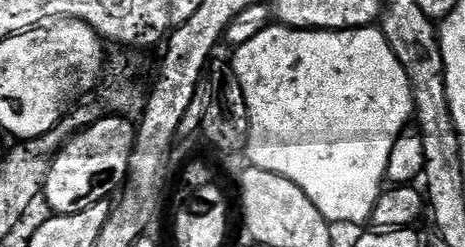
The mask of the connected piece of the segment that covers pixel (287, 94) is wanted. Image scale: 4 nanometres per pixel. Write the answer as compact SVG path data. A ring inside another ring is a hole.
M272 26L261 30L257 38L249 38L249 42L238 45L234 49L235 60L233 67L237 78L241 82L241 90L245 90L245 102L249 106L249 118L251 119L251 133L247 135L245 153L254 167L261 170L269 170L273 174L281 174L289 178L321 210L321 214L332 226L338 224L367 224L371 219L373 210L377 206L380 194L385 190L387 180L387 167L389 166L389 154L393 154L395 139L408 127L407 112L403 109L403 96L405 100L405 88L401 83L407 79L407 71L401 66L397 54L389 46L389 42L383 37L378 27L346 28L343 32L316 32L310 28L285 28Z

